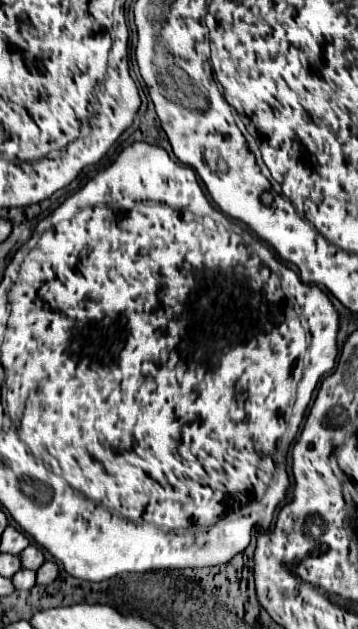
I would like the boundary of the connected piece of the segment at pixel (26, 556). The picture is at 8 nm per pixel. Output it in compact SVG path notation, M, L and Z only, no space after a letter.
M29 544L27 550L23 550L19 554L21 558L21 568L29 568L29 570L37 570L41 564L43 564L43 554L39 550L39 546L35 544Z

